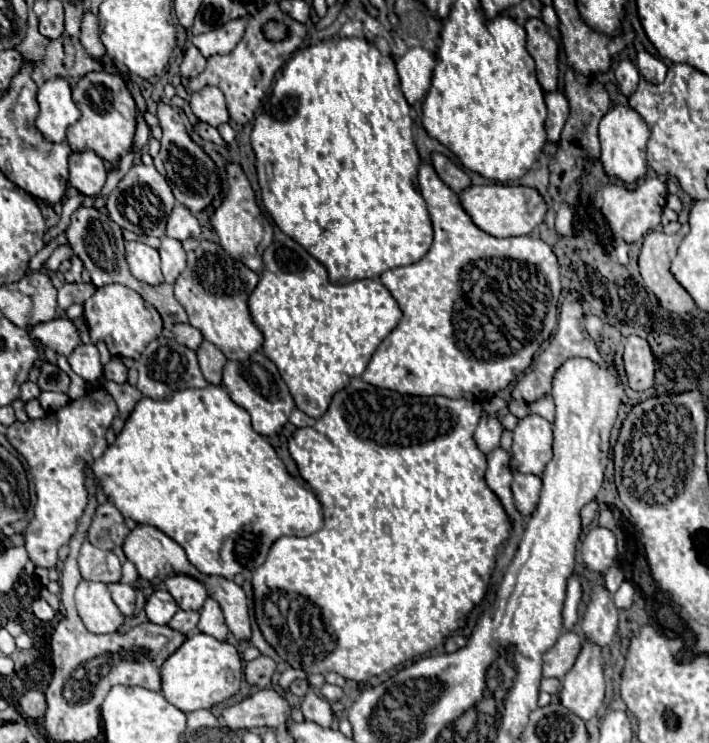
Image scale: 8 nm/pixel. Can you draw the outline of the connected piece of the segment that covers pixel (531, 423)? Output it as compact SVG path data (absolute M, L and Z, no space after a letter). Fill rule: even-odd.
M526 415L518 421L514 429L514 445L512 445L512 471L542 475L546 463L552 459L552 423L548 423L540 415Z

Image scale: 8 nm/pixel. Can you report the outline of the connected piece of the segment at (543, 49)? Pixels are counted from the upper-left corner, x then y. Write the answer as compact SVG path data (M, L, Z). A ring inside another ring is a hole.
M528 19L524 29L528 33L526 49L536 61L538 83L546 93L552 93L558 81L558 43L548 35L542 19Z

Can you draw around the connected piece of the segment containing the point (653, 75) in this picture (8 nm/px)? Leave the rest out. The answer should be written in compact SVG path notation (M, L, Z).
M640 51L636 57L636 67L640 71L640 75L650 81L650 83L662 83L666 77L666 65L664 61L660 61L658 57L650 55L648 51Z

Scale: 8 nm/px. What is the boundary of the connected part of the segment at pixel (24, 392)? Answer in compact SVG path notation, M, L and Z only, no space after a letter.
M26 381L26 383L22 383L22 387L20 387L20 399L24 401L24 403L28 403L30 399L36 399L36 397L40 397L40 387L36 385L36 383L32 383L32 381Z

